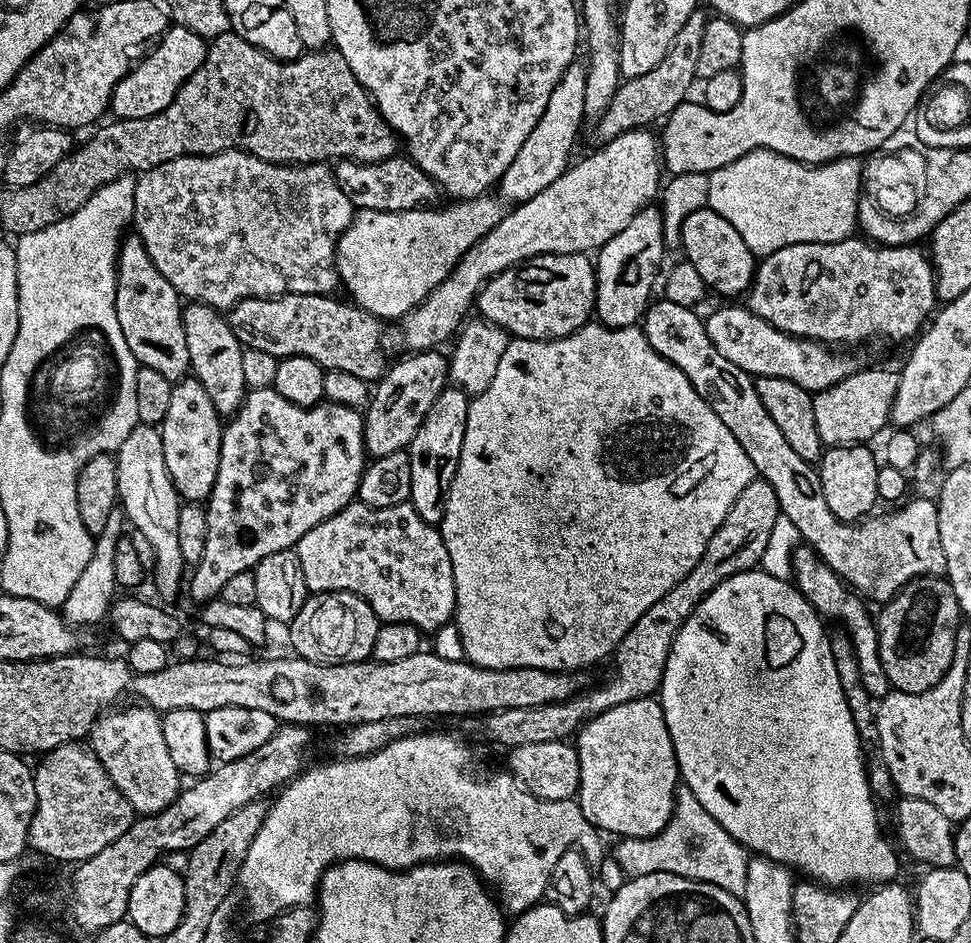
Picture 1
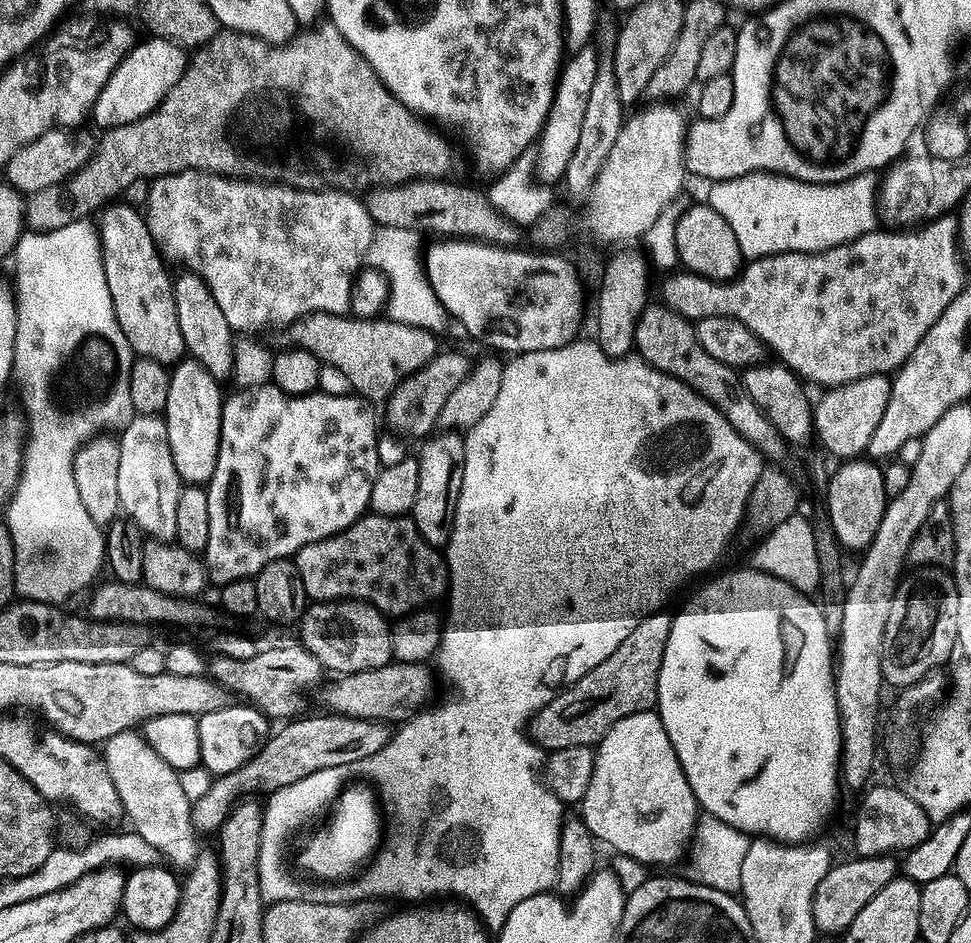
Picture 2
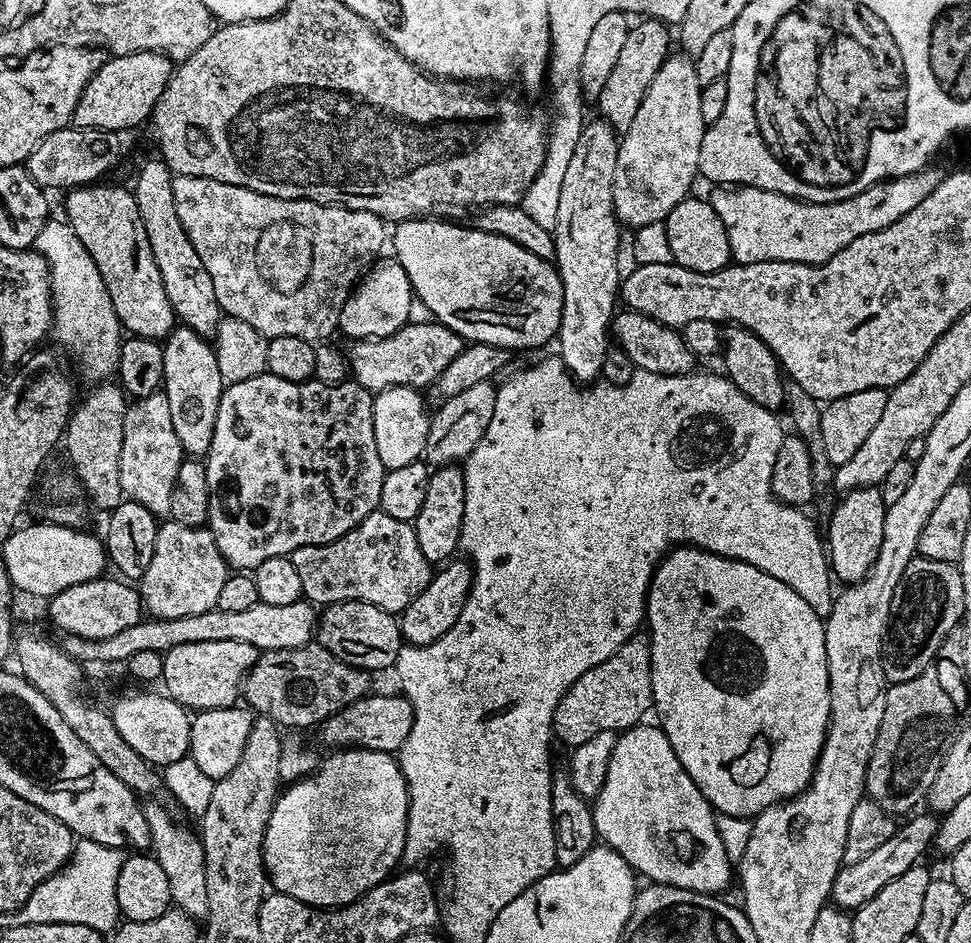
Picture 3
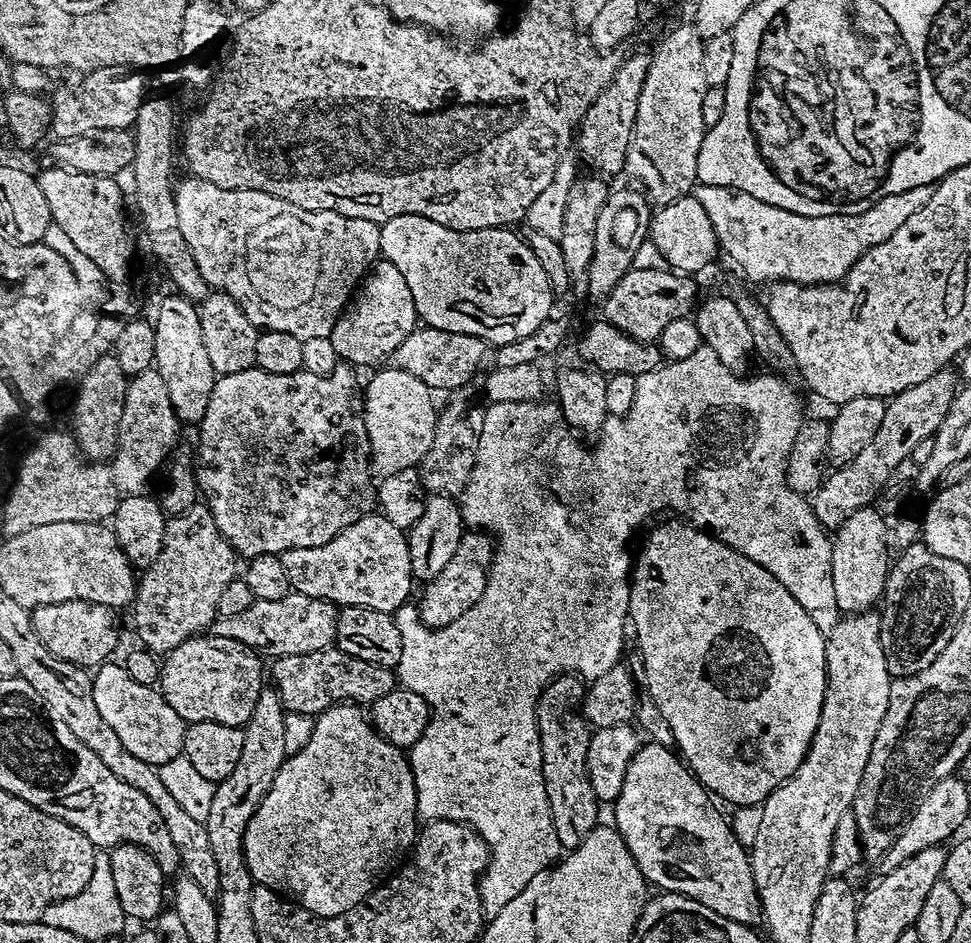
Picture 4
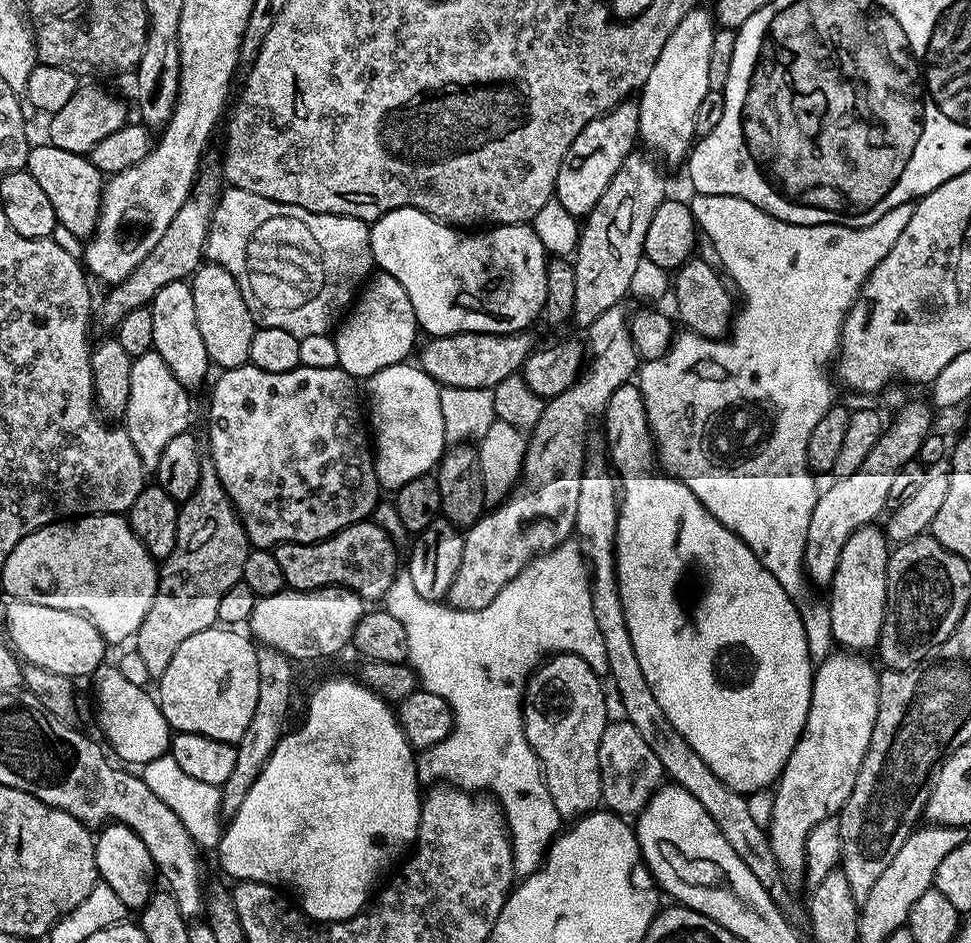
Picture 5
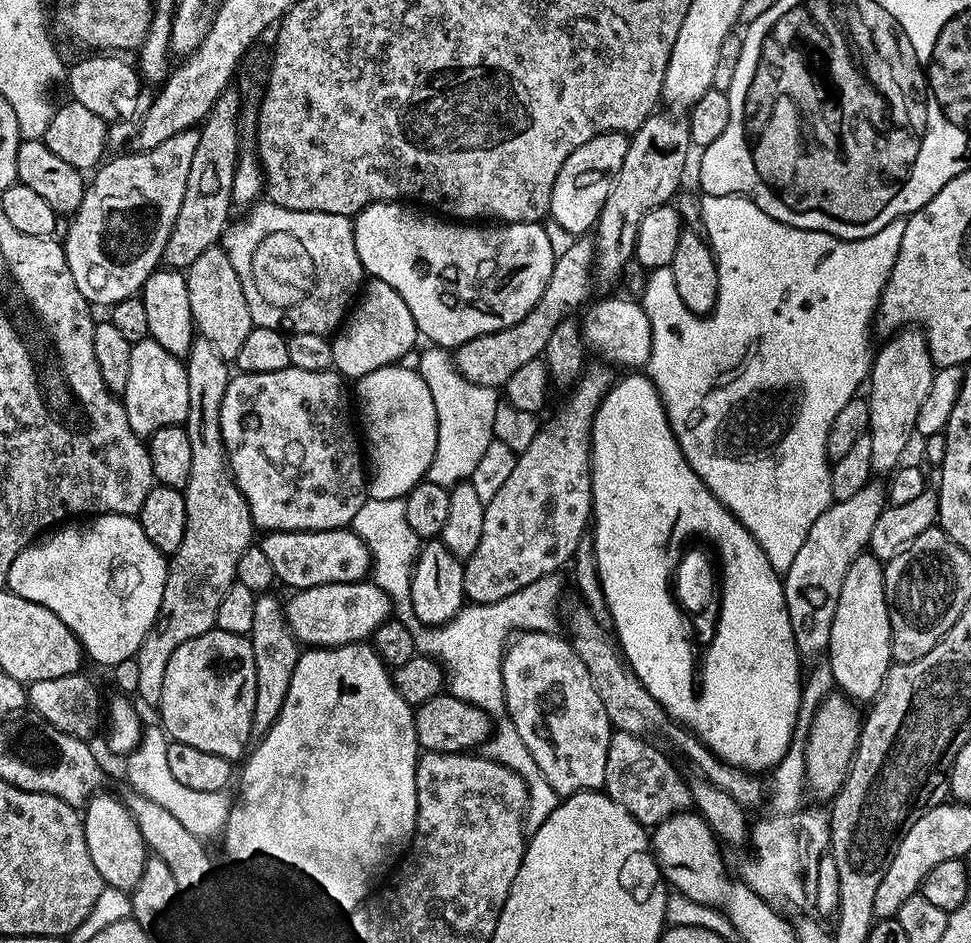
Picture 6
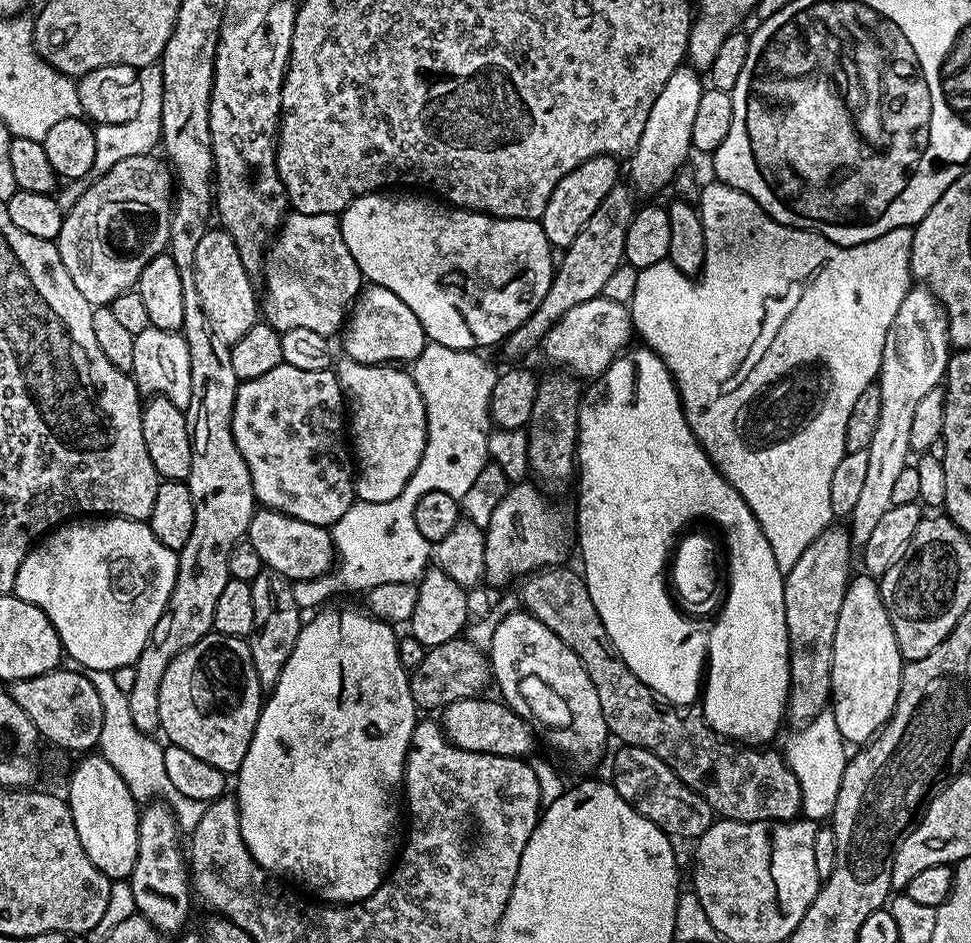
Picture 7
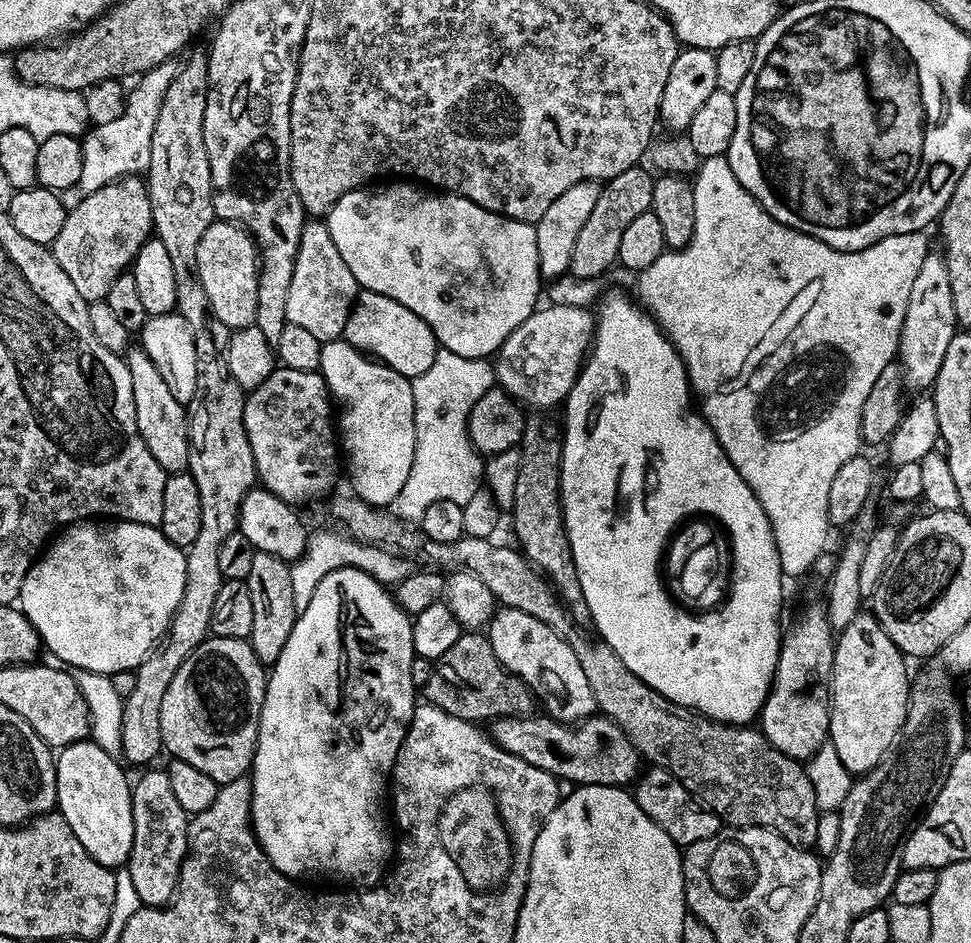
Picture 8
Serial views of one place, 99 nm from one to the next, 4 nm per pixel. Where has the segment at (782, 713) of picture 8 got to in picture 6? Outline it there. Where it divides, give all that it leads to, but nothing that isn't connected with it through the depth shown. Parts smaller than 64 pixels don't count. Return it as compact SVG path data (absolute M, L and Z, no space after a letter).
M870 482L845 500L838 500L818 514L818 522L810 526L810 534L806 534L806 542L798 550L798 555L790 565L790 570L783 573L784 597L786 610L790 614L790 630L794 630L794 646L800 655L801 665L811 666L821 663L828 651L830 642L830 626L834 622L834 610L838 610L838 594L842 594L842 582L846 578L846 570L850 570L850 562L858 558L868 548L870 534L874 534L874 522L878 522L878 514L886 507L886 488L883 483Z

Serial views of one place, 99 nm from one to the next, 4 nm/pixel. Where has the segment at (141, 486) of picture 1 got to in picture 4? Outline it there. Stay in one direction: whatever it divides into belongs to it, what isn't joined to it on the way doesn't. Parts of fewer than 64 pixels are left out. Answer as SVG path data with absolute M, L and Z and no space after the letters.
M150 367L142 374L131 377L126 390L126 402L122 406L122 426L120 427L120 447L116 450L115 459L120 460L119 471L129 476L136 484L144 484L152 475L163 469L167 459L172 455L173 448L178 443L176 435L182 431L182 425L176 419L176 411L170 402L170 394L166 394L166 382L162 382L162 374Z

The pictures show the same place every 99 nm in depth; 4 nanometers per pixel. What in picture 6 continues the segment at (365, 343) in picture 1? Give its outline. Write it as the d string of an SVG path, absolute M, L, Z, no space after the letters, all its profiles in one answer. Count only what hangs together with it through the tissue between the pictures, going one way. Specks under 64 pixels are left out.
M588 234L575 237L570 246L570 250L566 250L566 254L562 254L556 258L550 282L546 286L542 298L538 298L538 302L530 310L530 314L526 314L526 318L522 318L522 322L514 322L514 326L506 326L506 330L498 330L490 334L475 336L474 338L470 338L470 342L461 344L454 352L456 369L458 369L467 380L474 382L478 386L486 386L487 388L497 390L503 389L505 382L510 379L525 362L538 360L543 357L544 351L546 350L546 341L549 340L550 333L554 331L554 326L558 326L558 322L562 322L568 316L573 315L573 313L577 311L575 308L581 307L580 309L583 309L585 305L589 303L588 295L591 294L592 288L594 289L595 263L595 239Z

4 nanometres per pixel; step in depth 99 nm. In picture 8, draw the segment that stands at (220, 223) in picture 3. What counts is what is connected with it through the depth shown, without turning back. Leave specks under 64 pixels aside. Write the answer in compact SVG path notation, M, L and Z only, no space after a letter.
M308 222L302 230L298 258L294 262L294 278L290 278L290 298L286 306L288 323L302 326L321 342L339 340L358 295L358 285L350 266L338 254L327 223Z

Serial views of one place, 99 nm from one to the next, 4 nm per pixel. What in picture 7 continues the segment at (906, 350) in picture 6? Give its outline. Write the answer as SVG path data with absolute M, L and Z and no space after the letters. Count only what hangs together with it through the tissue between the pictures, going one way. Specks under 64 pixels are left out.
M923 286L909 288L890 330L886 330L886 346L882 350L882 366L878 383L882 394L882 411L878 414L878 426L874 426L874 438L868 447L868 467L858 503L850 517L850 535L853 549L863 550L877 523L894 504L893 487L902 470L909 467L910 429L914 409L930 390L941 387L948 374L950 337L948 315L940 300Z

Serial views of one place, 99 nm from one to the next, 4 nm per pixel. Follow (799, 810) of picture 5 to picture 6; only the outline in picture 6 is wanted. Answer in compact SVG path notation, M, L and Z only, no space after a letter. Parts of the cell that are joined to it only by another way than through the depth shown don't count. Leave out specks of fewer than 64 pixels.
M829 694L818 706L804 742L806 762L806 788L820 800L831 801L840 792L844 779L852 765L856 747L860 741L862 712L857 705L843 694Z

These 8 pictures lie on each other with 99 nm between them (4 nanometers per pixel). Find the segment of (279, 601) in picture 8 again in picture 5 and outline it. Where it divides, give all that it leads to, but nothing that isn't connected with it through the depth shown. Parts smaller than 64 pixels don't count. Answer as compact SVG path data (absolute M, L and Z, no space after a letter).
M257 647L258 654L258 702L254 705L254 718L250 718L250 726L246 726L246 734L242 734L236 745L234 771L220 788L220 811L225 817L232 817L242 806L246 794L250 794L250 786L258 778L258 774L266 766L274 746L278 746L281 736L285 735L284 723L288 720L288 707L292 704L292 686L296 678L294 661L286 654L273 648Z

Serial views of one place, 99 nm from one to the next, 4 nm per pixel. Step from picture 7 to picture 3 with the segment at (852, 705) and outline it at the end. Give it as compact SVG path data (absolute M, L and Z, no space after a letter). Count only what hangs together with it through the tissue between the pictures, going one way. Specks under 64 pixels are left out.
M879 487L855 488L852 492L843 493L835 501L832 516L826 525L826 551L830 557L830 571L837 581L844 580L845 585L857 584L874 566L874 558L878 558L878 550L882 547L882 522L886 520L886 505L880 497Z

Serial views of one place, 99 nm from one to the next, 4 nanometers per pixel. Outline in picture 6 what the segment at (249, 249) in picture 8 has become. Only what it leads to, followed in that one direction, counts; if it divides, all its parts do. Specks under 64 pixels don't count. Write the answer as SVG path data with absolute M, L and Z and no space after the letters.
M217 246L198 254L187 268L188 289L190 290L190 314L199 335L206 337L214 345L214 350L229 362L235 361L238 350L246 343L250 330L254 327L250 318L250 306L246 306L246 294L242 294L242 282L230 264L230 258L223 247Z

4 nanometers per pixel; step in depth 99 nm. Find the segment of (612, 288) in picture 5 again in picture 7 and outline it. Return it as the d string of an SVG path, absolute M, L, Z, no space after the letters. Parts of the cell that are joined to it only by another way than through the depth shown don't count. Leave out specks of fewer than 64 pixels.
M691 66L678 67L674 74L670 74L666 86L662 86L662 94L654 98L654 107L650 110L650 118L646 118L642 138L638 138L638 146L626 160L626 176L632 179L631 187L637 193L660 192L664 187L668 188L676 172L689 159L693 151L690 133L694 127L698 101L702 99L706 87L700 76L701 73Z

